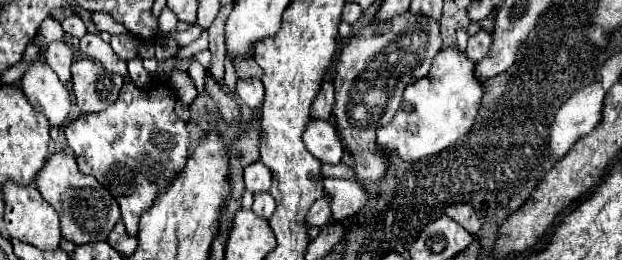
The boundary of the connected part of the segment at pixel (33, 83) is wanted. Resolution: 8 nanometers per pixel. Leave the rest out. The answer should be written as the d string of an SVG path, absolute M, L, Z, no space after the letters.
M35 61L21 79L21 89L29 103L39 109L51 127L61 127L71 105L71 95L65 83L53 73L49 65Z

